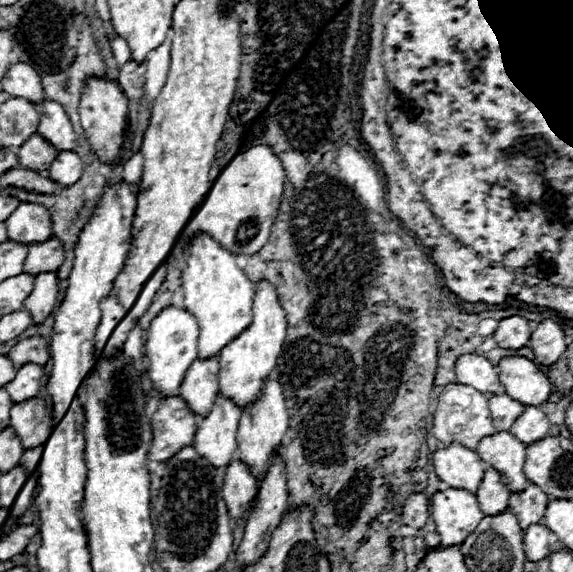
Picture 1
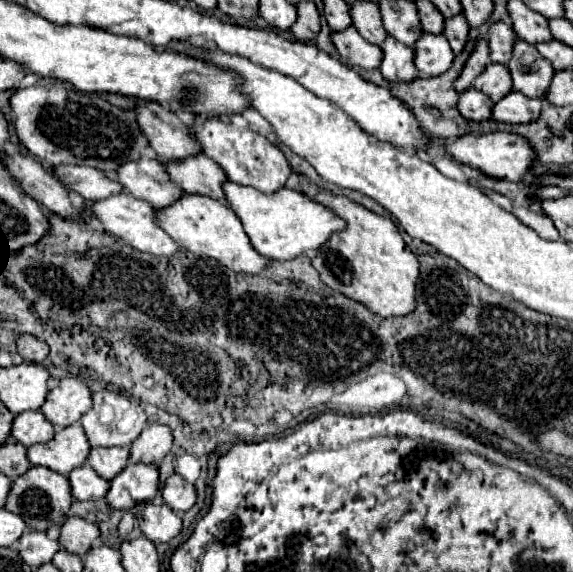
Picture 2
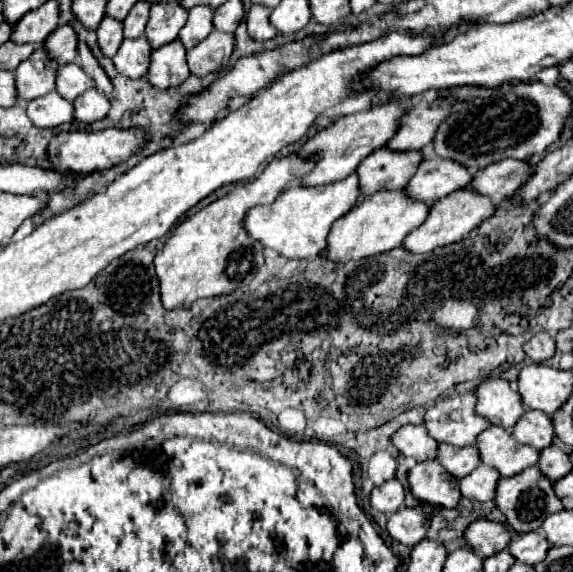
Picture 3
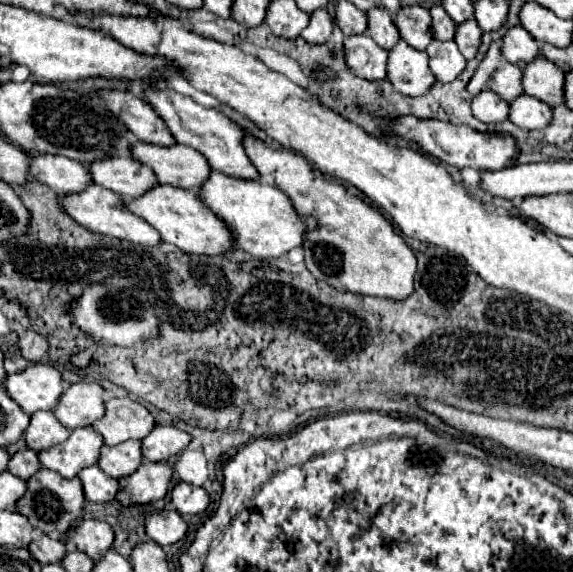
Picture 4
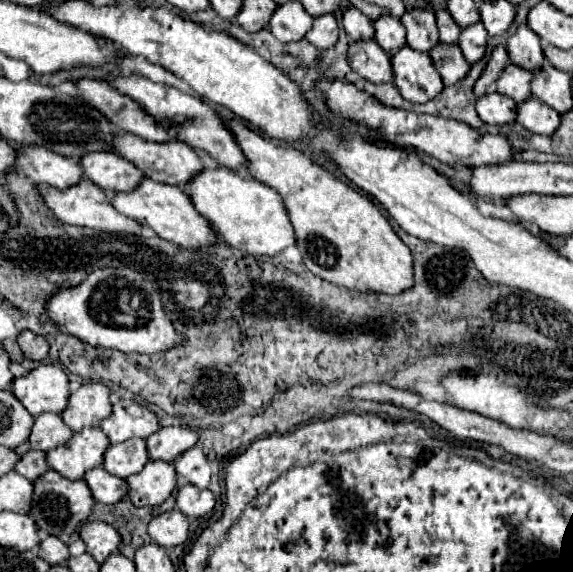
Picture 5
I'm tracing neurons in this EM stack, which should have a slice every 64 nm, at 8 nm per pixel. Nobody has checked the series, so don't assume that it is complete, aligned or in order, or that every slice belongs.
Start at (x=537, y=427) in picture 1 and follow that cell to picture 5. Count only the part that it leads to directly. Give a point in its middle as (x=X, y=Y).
(x=107, y=489)

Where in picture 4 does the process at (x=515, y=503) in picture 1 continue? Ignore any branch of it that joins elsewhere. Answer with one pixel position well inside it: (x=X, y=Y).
(x=26, y=463)

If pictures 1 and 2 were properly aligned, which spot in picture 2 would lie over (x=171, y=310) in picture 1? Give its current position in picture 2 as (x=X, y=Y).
(x=289, y=174)

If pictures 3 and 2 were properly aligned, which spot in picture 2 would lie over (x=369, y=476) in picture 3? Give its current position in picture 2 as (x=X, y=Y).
(x=203, y=476)

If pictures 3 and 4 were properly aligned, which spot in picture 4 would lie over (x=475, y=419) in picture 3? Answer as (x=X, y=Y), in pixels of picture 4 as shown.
(x=97, y=419)

